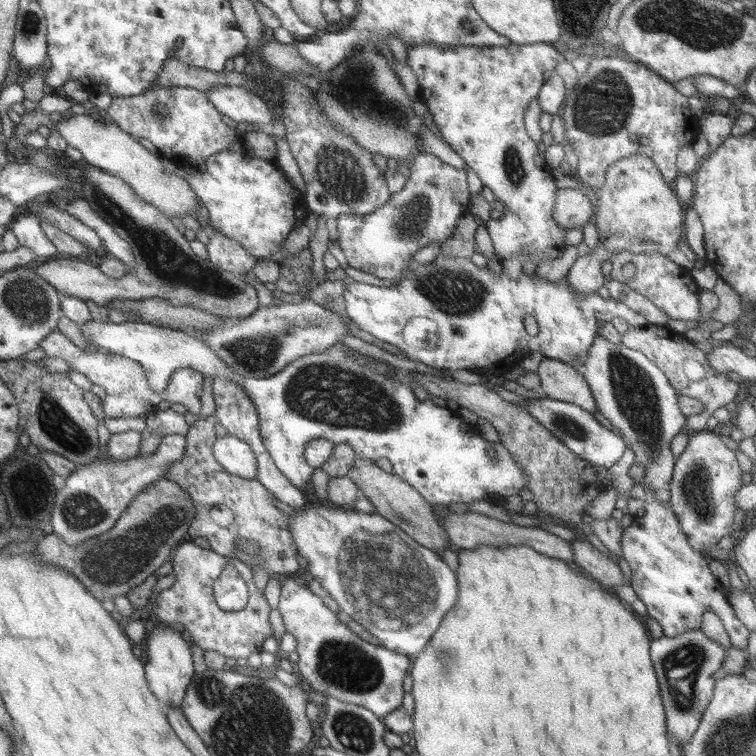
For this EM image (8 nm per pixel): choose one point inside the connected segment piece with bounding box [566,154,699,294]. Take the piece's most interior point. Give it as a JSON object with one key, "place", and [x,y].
{"place":[638,215]}

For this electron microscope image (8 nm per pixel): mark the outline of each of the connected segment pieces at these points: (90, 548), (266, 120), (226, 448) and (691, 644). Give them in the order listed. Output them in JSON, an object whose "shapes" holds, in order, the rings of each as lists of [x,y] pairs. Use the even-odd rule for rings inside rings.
{"shapes":[[[[164,476],[134,497],[108,532],[78,546],[69,546],[61,535],[48,533],[38,542],[37,555],[46,563],[70,572],[97,600],[114,600],[114,597],[126,596],[128,588],[142,584],[158,566],[162,566],[176,548],[176,542],[191,539],[187,530],[196,513],[188,491]]],[[[216,86],[206,93],[211,102],[214,102],[214,107],[222,114],[226,114],[226,118],[238,122],[247,122],[247,124],[256,130],[270,131],[273,126],[272,117],[273,111],[268,109],[268,104],[262,100],[257,94],[251,90],[246,90],[242,86]]],[[[230,434],[224,437],[218,436],[213,446],[213,453],[216,455],[217,461],[230,474],[250,480],[257,478],[259,472],[257,457],[253,447],[245,440]]],[[[698,628],[674,638],[663,636],[654,639],[651,652],[655,670],[661,682],[664,707],[670,720],[670,734],[682,747],[697,732],[701,716],[708,708],[713,694],[716,693],[717,687],[714,687],[712,674],[722,666],[726,650],[716,641],[708,639]]]]}

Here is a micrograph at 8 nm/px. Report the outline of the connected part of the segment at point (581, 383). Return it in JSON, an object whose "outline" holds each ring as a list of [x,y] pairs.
{"outline":[[[544,358],[538,366],[540,389],[544,397],[575,403],[592,414],[595,398],[581,370],[561,360]]]}

